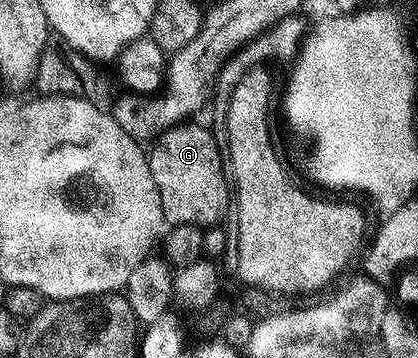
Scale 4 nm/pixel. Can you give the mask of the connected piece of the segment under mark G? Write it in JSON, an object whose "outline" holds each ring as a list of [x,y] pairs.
{"outline":[[[184,122],[156,136],[147,161],[161,194],[163,219],[168,225],[194,224],[204,230],[218,225],[233,200],[229,176],[225,171],[225,152],[207,128],[196,122]]]}

